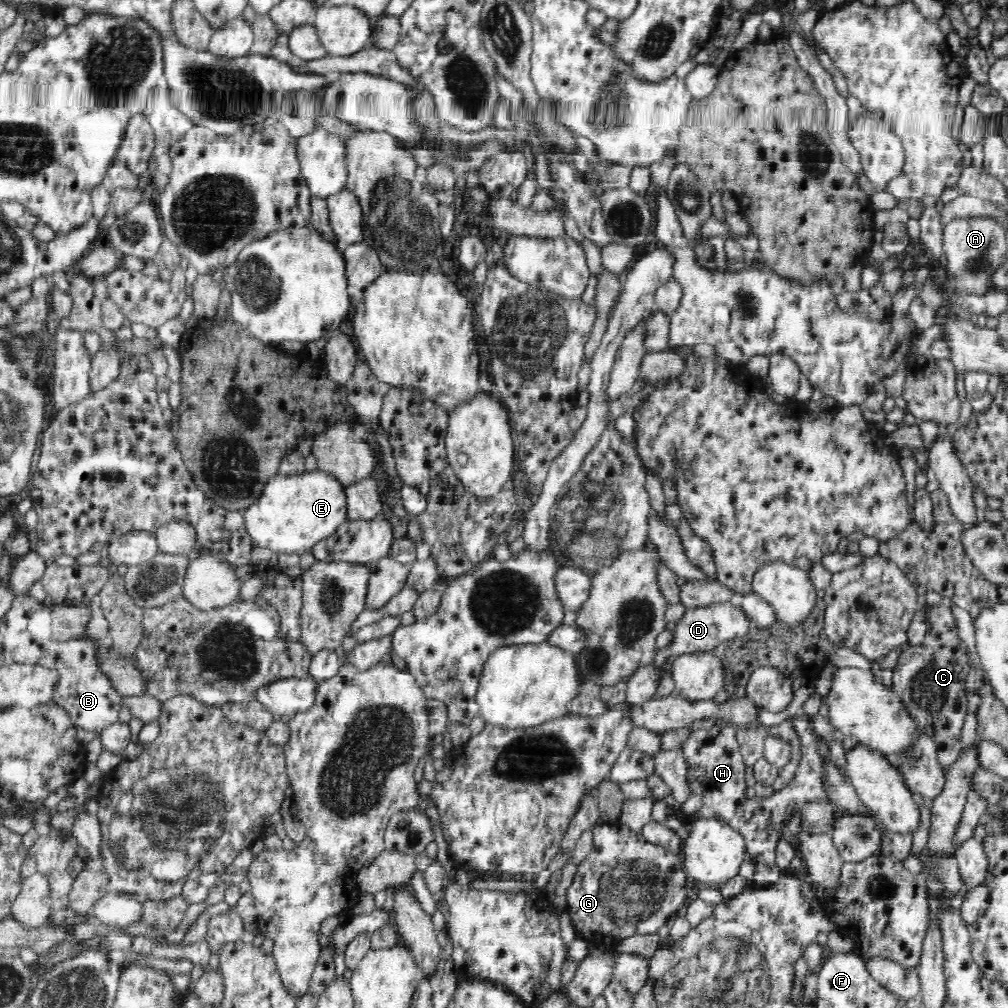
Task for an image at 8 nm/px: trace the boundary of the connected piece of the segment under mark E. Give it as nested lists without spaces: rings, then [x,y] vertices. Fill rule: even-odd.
[[[318,469],[305,471],[302,476],[282,476],[277,474],[266,484],[262,495],[254,504],[242,512],[247,535],[252,539],[252,546],[266,549],[270,554],[304,554],[312,550],[313,546],[337,532],[338,526],[347,522],[345,488],[339,485],[334,476],[328,476]]]

